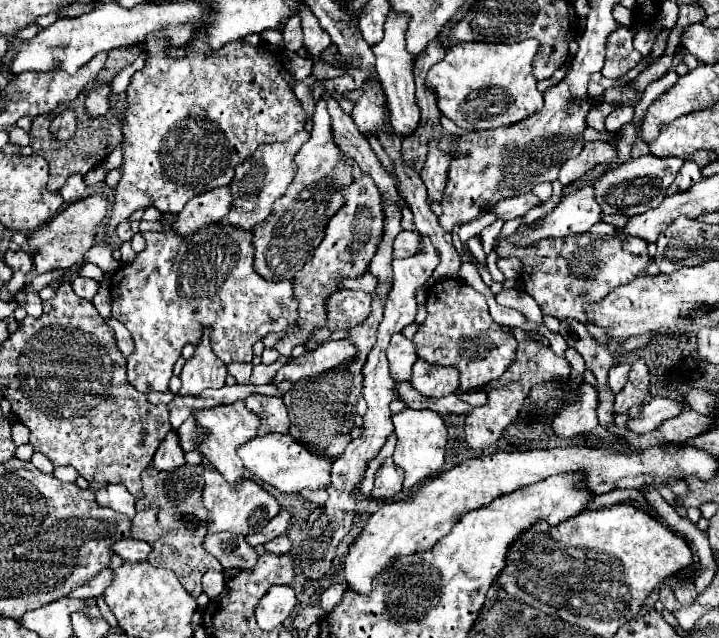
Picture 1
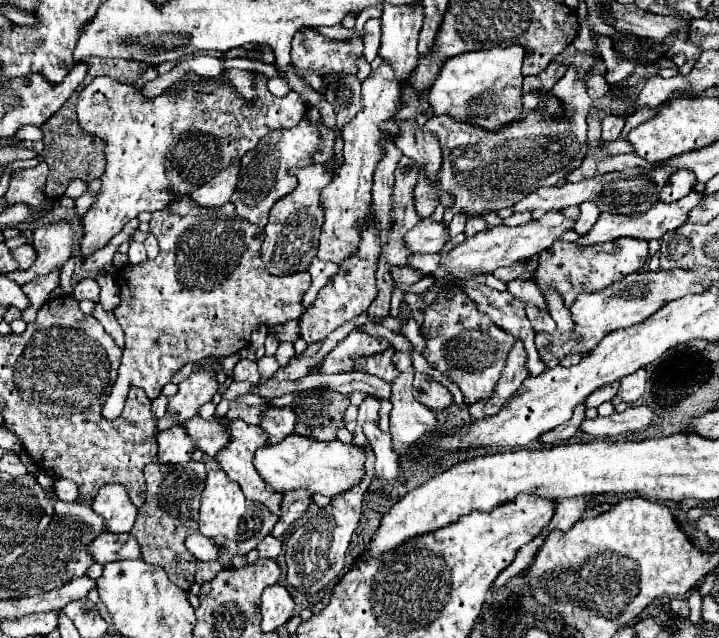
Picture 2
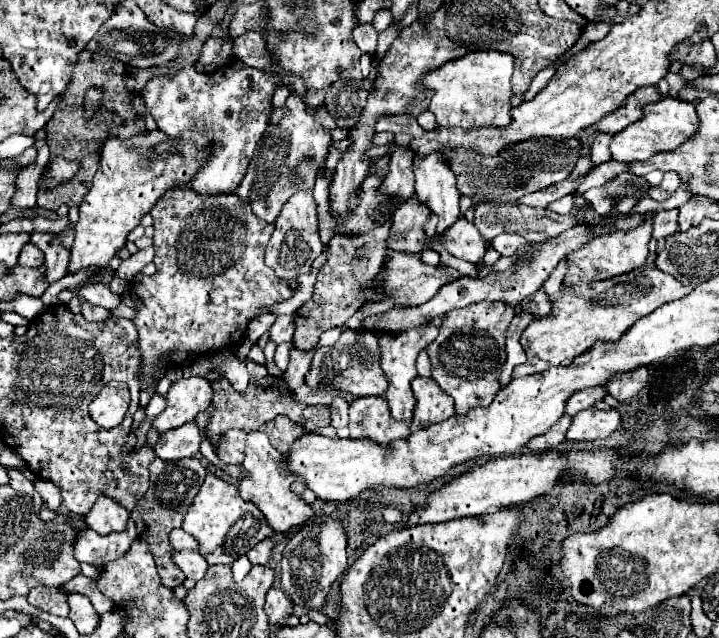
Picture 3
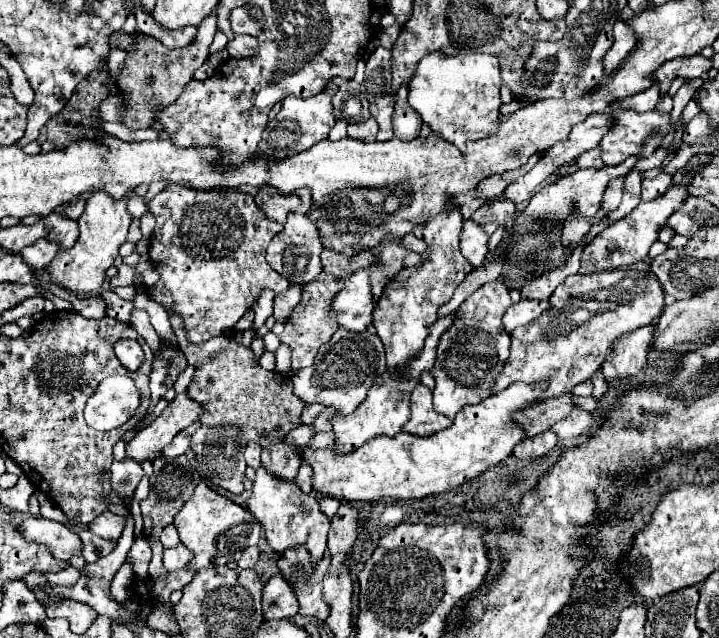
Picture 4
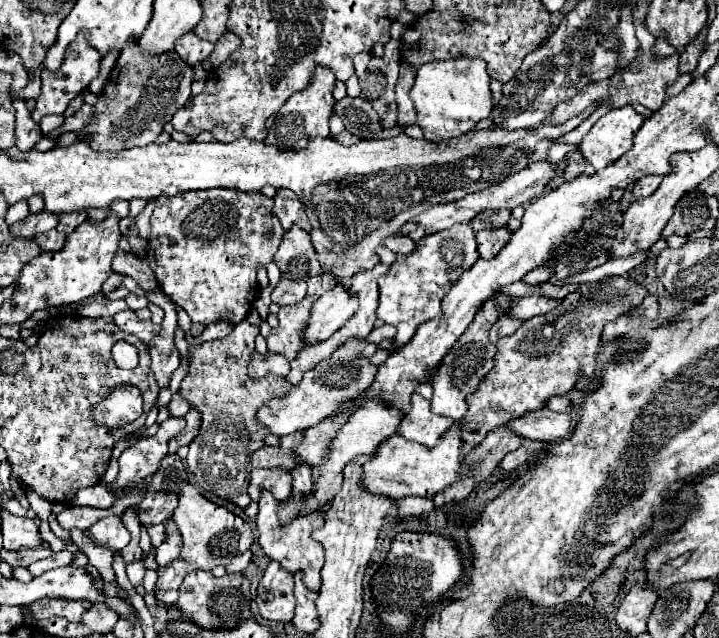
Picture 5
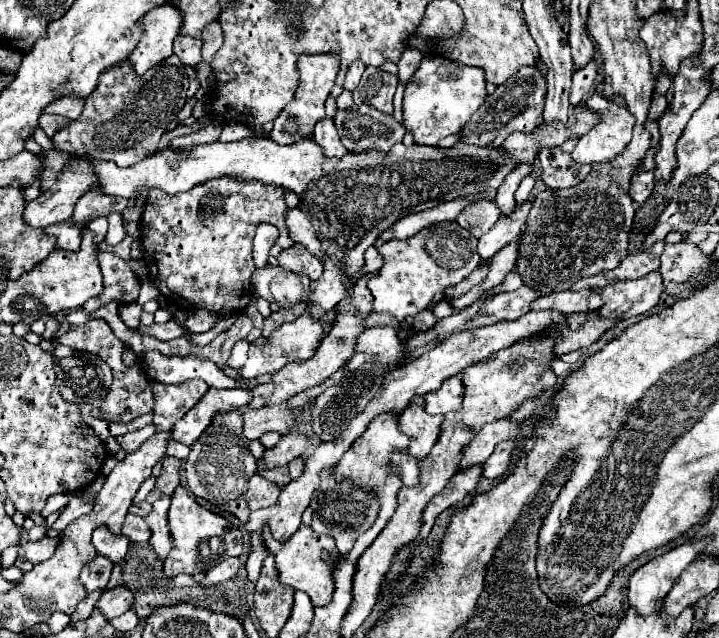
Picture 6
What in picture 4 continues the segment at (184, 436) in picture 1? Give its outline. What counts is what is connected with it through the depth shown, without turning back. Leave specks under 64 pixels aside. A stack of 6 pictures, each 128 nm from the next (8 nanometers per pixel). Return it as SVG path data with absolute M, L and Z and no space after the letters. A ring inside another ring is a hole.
M248 444L246 446L246 464L252 466L254 470L260 468L260 452L262 452L260 444Z

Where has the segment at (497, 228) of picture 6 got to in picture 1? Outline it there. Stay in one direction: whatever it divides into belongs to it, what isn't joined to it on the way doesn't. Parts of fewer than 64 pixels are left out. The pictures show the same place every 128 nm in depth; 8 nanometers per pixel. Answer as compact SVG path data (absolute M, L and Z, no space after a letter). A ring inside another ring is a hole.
M402 230L394 240L394 258L408 258L420 250L420 234L416 230Z

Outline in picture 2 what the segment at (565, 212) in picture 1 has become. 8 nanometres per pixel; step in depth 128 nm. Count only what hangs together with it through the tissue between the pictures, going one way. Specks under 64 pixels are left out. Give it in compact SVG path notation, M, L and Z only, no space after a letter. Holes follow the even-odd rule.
M550 210L540 220L534 220L534 222L528 222L522 226L514 226L514 228L498 226L492 230L478 232L476 236L466 238L450 254L414 254L408 258L408 264L412 264L412 268L416 268L416 272L422 272L422 276L426 276L426 278L436 278L436 268L444 266L454 278L470 280L478 274L492 274L500 266L510 266L518 260L538 254L540 250L550 248L560 234L564 234L566 230L572 228L572 224L574 224L574 220L564 218L558 210Z

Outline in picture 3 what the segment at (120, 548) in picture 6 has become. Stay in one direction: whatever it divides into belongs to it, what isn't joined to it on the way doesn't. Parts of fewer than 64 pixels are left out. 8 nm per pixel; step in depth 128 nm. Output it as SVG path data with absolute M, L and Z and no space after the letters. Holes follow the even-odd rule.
M100 496L84 520L86 520L88 528L106 536L112 532L122 532L126 528L128 518L130 518L128 510L122 508L116 500L108 498L108 496Z

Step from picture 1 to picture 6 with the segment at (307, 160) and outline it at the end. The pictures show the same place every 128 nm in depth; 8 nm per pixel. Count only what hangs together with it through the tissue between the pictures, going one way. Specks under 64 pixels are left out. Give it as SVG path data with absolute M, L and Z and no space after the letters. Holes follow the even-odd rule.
M294 244L292 248L282 250L278 264L294 274L306 274L310 280L318 280L322 276L322 262L312 256L302 244Z

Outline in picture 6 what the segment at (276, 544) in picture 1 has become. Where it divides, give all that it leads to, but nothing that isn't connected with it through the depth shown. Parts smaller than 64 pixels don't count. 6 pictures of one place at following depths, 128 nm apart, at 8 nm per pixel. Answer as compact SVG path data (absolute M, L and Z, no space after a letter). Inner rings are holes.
M230 558L228 562L222 562L220 566L212 568L210 572L206 572L206 576L204 576L204 580L200 584L206 586L206 588L208 586L218 586L218 584L230 580L232 576L236 576L236 572L240 570L240 566L242 566L240 558Z

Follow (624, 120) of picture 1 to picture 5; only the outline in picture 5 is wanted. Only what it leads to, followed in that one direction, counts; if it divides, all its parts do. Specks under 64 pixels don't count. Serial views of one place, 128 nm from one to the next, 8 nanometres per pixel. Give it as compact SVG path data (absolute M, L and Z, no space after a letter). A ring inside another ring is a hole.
M568 154L568 162L566 162L566 168L564 168L564 180L566 182L574 180L580 174L592 176L594 174L592 164L588 164L588 160L584 160L584 156L580 156L580 154Z

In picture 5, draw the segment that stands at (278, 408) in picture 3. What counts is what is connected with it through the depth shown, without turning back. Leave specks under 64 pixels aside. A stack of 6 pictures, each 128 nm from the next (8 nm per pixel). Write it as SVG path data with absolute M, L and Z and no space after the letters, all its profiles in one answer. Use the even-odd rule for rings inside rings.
M242 320L240 324L234 326L234 330L226 336L226 338L220 338L220 340L208 340L204 344L192 344L190 346L190 366L188 366L188 374L186 378L182 380L180 384L180 396L184 396L184 400L190 402L192 408L200 410L202 414L202 426L200 426L200 432L198 436L192 440L190 444L190 452L186 456L186 466L188 466L188 472L194 474L196 478L196 484L222 498L222 500L228 500L236 506L240 506L242 510L250 504L250 496L246 492L248 488L248 476L252 472L252 466L250 466L250 456L254 454L254 450L262 448L264 446L264 436L268 434L256 420L254 420L254 414L258 412L260 406L264 406L268 400L272 398L280 398L280 396L286 396L292 388L292 384L286 380L286 378L280 378L280 376L274 376L274 374L268 374L266 378L262 380L250 380L246 376L246 368L250 364L250 352L254 350L254 338L258 336L258 326L250 324L248 320Z

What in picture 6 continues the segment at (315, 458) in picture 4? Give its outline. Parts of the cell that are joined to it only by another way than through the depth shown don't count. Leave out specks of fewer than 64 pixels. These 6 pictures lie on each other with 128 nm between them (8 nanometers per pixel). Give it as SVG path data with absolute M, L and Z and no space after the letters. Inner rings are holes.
M394 452L392 456L392 464L396 468L398 474L402 474L404 486L416 486L418 484L418 476L420 476L420 464L414 456L410 454L402 454L402 452Z

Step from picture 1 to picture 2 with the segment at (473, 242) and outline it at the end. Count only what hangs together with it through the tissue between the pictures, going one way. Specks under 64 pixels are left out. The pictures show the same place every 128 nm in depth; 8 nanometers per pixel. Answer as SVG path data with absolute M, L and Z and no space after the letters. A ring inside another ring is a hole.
M471 217L468 218L465 226L465 234L472 234L474 236L480 231L486 229L486 221L482 217Z

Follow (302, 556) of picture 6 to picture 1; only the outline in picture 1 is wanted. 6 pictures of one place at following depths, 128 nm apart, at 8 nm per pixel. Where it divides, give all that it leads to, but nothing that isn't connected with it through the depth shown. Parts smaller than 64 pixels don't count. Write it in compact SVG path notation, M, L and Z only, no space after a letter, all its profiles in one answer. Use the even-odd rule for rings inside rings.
M234 402L228 406L214 406L208 410L194 410L194 418L198 420L198 424L202 428L210 430L210 436L204 438L204 442L200 444L198 452L202 456L206 456L210 460L210 464L232 484L242 482L244 480L244 464L240 460L240 456L236 454L236 450L240 448L240 444L246 444L248 440L256 438L258 428L260 428L260 420L246 410L244 402Z

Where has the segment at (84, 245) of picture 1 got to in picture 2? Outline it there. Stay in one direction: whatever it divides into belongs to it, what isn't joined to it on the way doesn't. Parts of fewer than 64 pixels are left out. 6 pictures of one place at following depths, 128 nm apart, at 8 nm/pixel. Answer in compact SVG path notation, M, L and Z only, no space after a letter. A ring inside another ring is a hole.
M56 222L48 226L40 226L34 230L32 246L38 254L36 262L28 270L8 272L6 278L24 286L36 276L46 276L54 268L60 268L74 254L74 234L68 222Z

